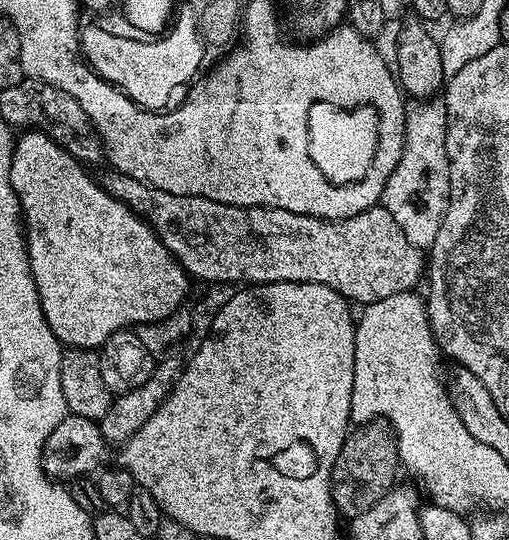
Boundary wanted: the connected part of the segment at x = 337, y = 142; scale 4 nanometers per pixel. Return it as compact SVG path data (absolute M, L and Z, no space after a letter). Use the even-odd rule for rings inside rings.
M314 99L306 111L306 155L326 185L334 189L360 187L370 181L382 143L384 111L370 103L340 105L334 99Z

